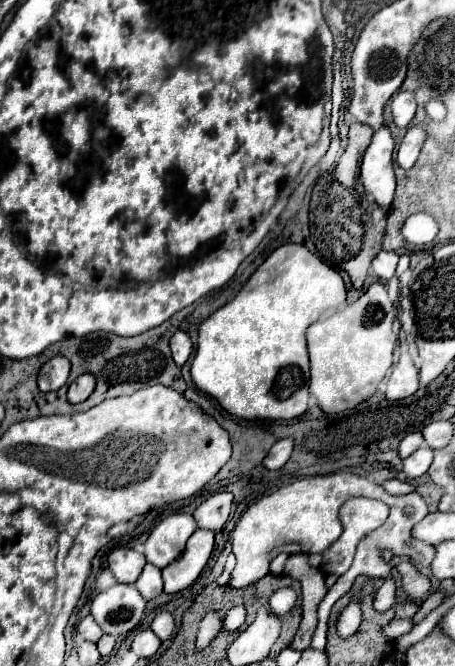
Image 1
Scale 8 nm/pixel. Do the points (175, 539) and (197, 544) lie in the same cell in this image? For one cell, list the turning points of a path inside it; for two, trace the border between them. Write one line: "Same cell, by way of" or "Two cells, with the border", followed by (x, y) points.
Two cells, with the border (161, 569), (169, 566), (182, 554), (188, 543), (188, 538), (195, 532)

